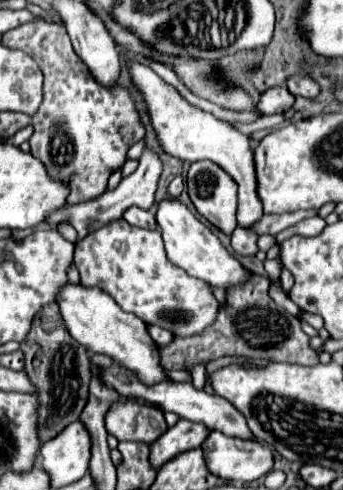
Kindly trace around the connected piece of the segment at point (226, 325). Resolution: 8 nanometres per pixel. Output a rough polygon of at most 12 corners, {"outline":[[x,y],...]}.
{"outline":[[256,274],[218,324],[160,348],[166,370],[222,356],[320,364],[298,316]]}

